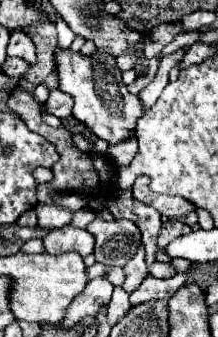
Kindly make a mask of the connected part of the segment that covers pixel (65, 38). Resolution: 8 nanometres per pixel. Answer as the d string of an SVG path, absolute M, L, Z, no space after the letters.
M58 21L58 47L70 47L70 43L74 41L74 33L70 29L70 25L66 21Z

